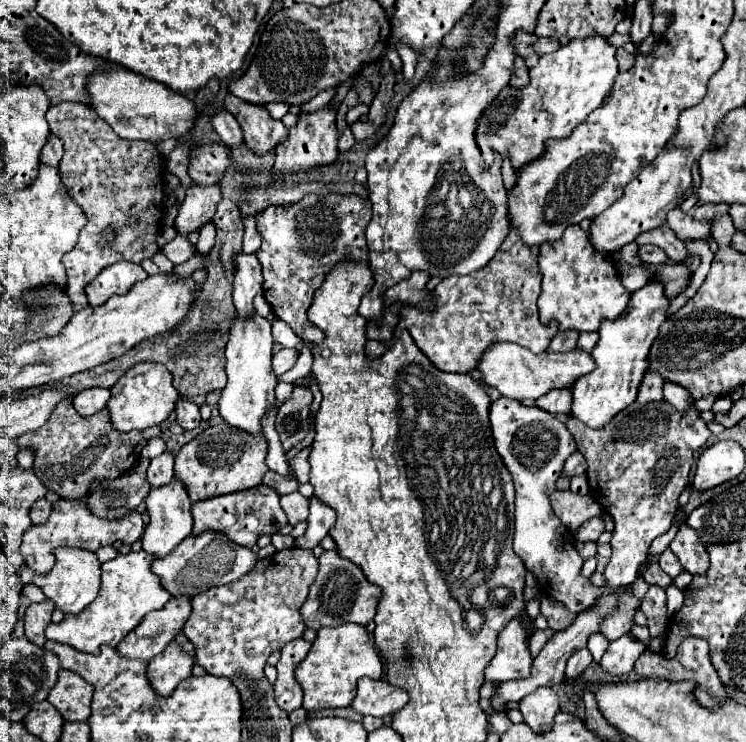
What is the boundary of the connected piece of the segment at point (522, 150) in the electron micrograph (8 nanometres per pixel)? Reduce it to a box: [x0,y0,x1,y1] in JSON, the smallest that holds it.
[475,37,617,171]

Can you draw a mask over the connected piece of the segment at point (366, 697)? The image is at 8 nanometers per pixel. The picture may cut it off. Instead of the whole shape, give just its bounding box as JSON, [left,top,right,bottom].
[353,677,409,717]

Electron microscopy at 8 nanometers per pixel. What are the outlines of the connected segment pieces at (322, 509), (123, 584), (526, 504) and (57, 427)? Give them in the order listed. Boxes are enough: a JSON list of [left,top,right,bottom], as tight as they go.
[[295,497,335,549],[45,551,171,655],[489,397,641,641],[17,399,161,499]]

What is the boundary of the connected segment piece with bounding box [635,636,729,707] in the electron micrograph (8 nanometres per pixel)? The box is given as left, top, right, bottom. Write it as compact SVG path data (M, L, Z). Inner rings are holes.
M687 637L682 641L677 650L677 655L673 659L665 659L663 655L653 655L651 651L645 651L637 663L635 663L635 673L639 677L647 679L669 679L669 681L695 681L699 687L695 691L695 699L699 699L705 707L717 707L723 703L727 697L723 683L717 677L717 671L713 669L709 661L709 643L701 637Z

